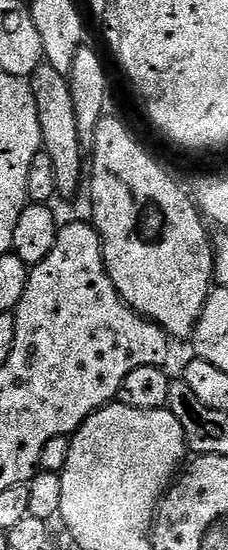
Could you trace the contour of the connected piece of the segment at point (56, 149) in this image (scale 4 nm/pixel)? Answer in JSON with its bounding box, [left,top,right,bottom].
[31,63,83,196]

